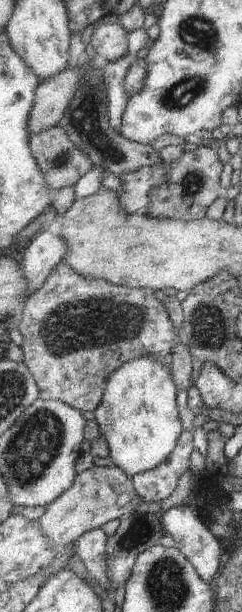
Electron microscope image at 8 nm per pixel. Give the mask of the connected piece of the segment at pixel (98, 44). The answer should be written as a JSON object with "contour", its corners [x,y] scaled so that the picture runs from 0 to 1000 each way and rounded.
{"contour":[[[496,38],[417,39],[380,54],[372,74],[438,101],[500,98],[533,85],[533,52]]]}

